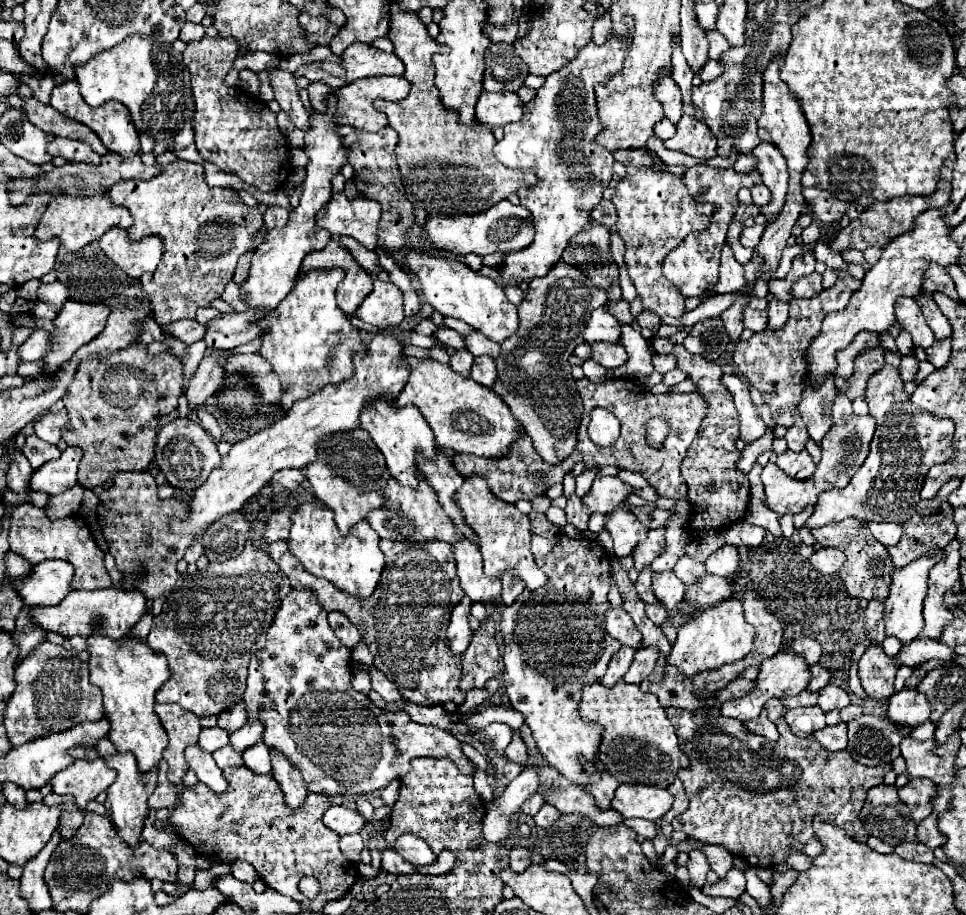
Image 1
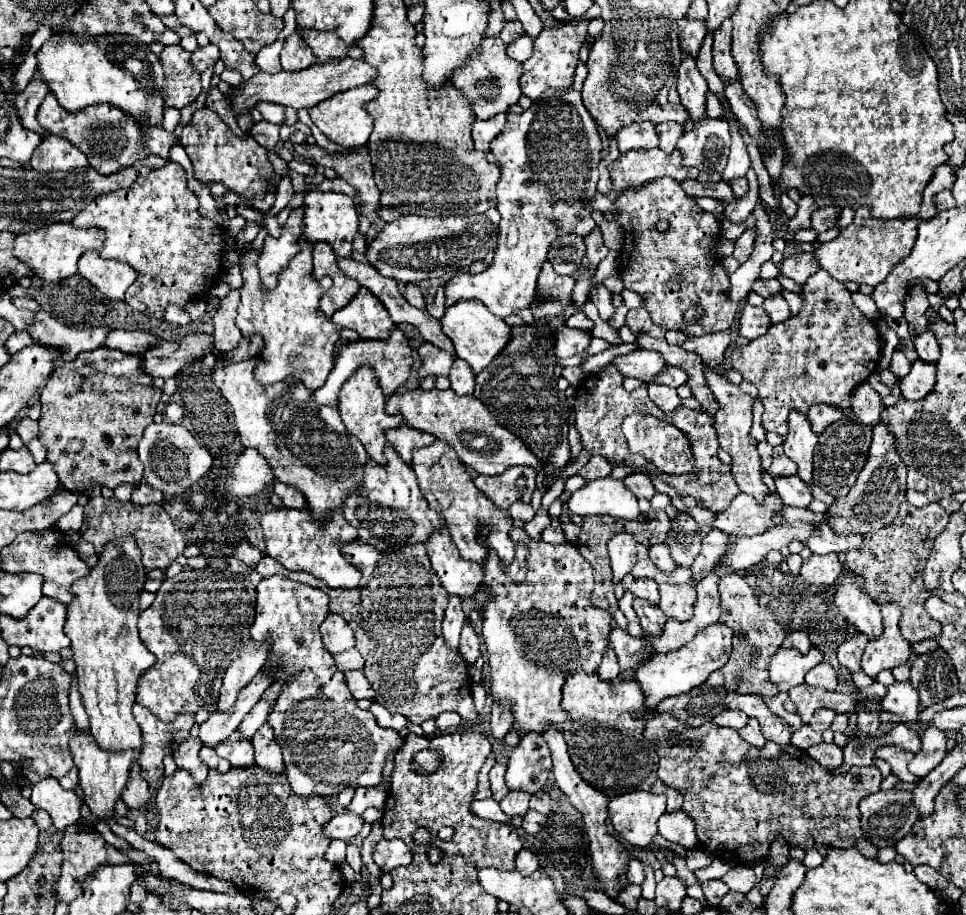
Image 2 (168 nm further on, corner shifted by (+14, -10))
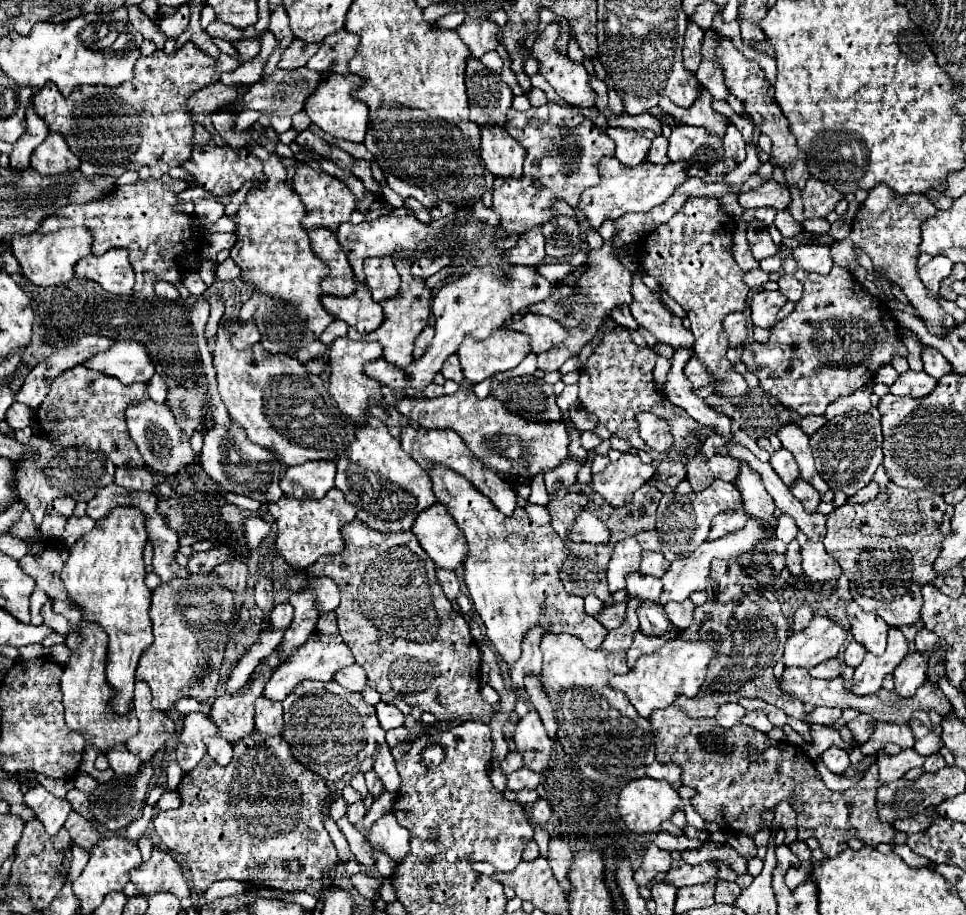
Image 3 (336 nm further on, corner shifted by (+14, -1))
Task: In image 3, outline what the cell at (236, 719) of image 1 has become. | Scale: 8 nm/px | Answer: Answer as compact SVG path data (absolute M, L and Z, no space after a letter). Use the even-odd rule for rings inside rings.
M280 603L272 611L272 629L282 629L290 625L290 617L294 617L294 607L290 603Z

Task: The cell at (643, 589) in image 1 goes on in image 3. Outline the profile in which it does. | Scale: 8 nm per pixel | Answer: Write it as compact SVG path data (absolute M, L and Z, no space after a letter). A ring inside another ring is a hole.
M642 601L640 603L638 619L640 619L638 631L652 635L652 637L662 637L674 629L674 625L670 625L670 619L664 613L664 607L654 603L654 601Z

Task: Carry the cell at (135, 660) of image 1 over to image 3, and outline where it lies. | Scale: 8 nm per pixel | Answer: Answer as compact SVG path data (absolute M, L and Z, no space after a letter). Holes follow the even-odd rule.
M134 505L110 509L102 521L96 521L90 533L82 535L74 543L60 573L64 587L68 589L68 599L80 605L82 617L100 623L110 637L106 677L116 691L112 707L122 715L134 699L134 671L138 659L152 645L152 621L148 615L150 589L144 585L146 569L142 561L148 541L144 521L146 515L140 509L134 509Z

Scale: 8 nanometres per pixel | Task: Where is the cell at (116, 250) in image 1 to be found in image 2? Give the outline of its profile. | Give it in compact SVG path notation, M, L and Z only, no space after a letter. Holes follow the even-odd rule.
M98 252L82 254L78 260L78 272L112 300L122 300L126 288L136 280L138 274L124 262L100 258Z

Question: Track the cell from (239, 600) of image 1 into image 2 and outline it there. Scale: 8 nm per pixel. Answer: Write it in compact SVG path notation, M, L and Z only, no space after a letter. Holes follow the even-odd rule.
M182 570L176 578L164 580L162 588L156 592L156 600L146 608L138 618L138 632L142 642L158 658L156 664L142 674L136 702L152 710L160 720L172 722L182 712L196 714L200 708L206 708L218 700L222 688L222 674L244 642L250 640L250 626L256 616L256 586L244 574L230 574L222 570Z

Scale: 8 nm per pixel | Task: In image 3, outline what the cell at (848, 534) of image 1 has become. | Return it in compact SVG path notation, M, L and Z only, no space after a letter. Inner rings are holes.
M848 603L848 619L852 637L874 655L882 655L886 649L888 625L880 615L864 613L856 603Z

